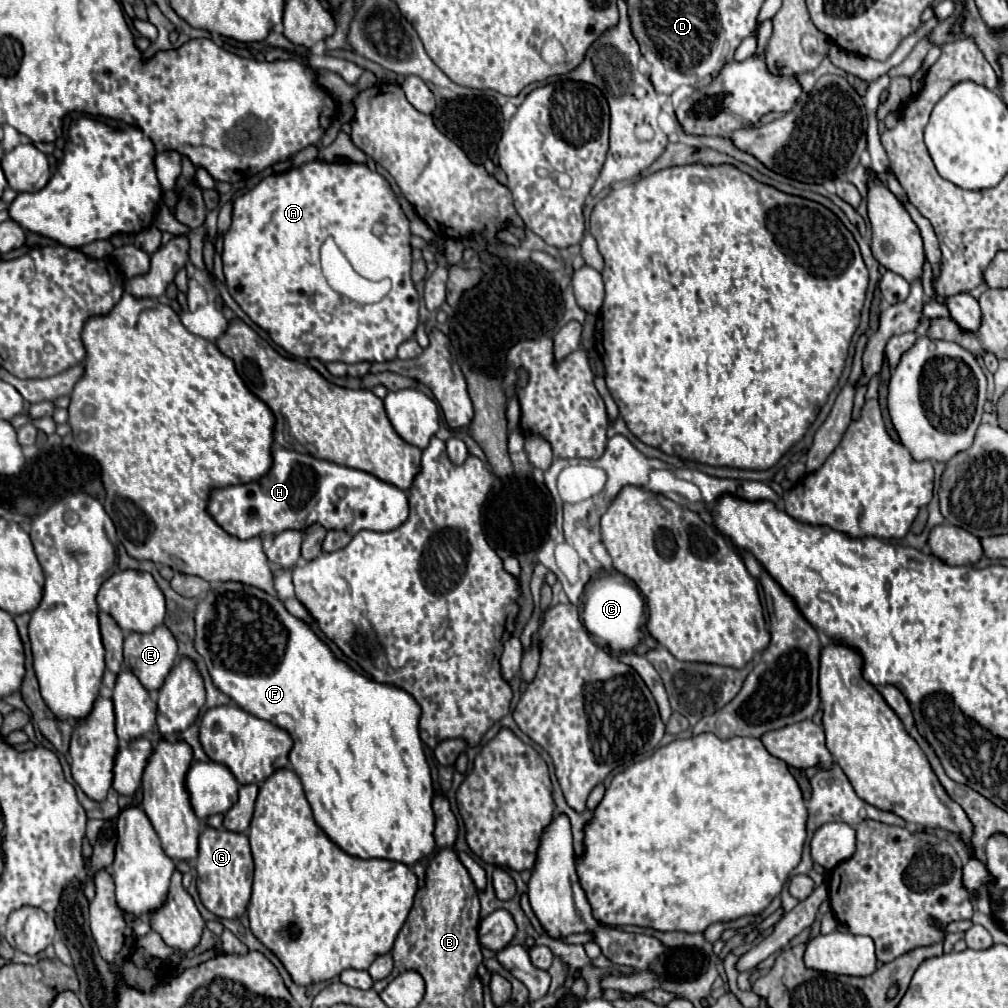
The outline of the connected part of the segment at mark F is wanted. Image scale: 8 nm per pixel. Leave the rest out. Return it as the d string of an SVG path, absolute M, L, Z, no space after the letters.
M215 583L211 587L211 591L197 601L195 605L195 639L193 645L197 649L197 653L205 659L207 671L213 679L213 685L223 691L229 699L233 699L241 709L245 709L247 713L259 717L259 719L267 719L273 725L285 729L291 739L293 739L293 747L289 751L289 765L291 769L297 773L297 777L303 783L305 795L311 803L313 815L317 825L329 835L329 839L341 847L345 853L353 855L353 857L377 857L377 859L391 859L391 861L399 861L399 863L407 863L413 865L419 859L423 859L425 855L429 855L435 847L435 839L431 835L431 827L435 827L435 815L431 809L431 801L433 801L433 783L431 783L431 773L429 773L429 765L423 753L423 743L419 739L419 717L421 717L421 707L417 705L417 701L401 687L389 685L389 683L377 683L361 673L357 673L355 669L351 669L345 661L337 659L333 649L303 621L295 619L283 605L283 601L279 601L277 597L251 587L251 585L243 585L243 583Z

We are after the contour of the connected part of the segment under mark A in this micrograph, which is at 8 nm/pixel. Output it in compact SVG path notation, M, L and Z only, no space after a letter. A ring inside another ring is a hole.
M315 159L297 169L269 175L249 193L235 199L233 223L223 237L225 285L251 321L265 329L277 345L295 357L315 357L323 363L391 361L397 357L397 347L411 339L419 325L419 295L411 281L409 239L409 219L401 211L397 195L383 175L351 161L327 163ZM327 237L337 241L337 247L349 263L353 263L357 273L369 273L371 279L389 277L393 281L393 289L381 303L359 305L327 285L319 265L319 247Z

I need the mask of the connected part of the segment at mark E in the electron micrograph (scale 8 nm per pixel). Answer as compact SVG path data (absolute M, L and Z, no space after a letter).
M159 625L147 635L125 635L123 655L127 669L135 673L143 687L147 691L157 691L177 663L177 641L165 625Z

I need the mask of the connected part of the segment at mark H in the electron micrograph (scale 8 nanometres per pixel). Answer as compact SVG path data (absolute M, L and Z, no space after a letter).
M275 449L273 467L261 481L213 491L209 513L227 533L239 539L257 535L265 539L285 529L307 529L313 523L321 523L327 529L351 531L351 535L361 529L391 531L407 519L409 505L405 491L371 473L297 451Z

